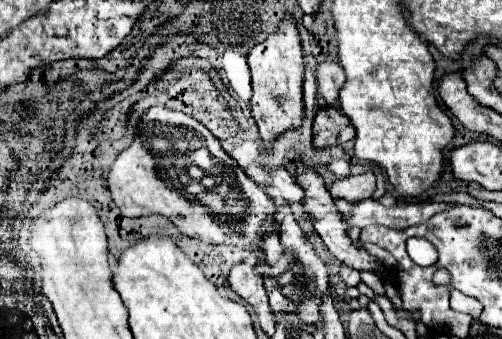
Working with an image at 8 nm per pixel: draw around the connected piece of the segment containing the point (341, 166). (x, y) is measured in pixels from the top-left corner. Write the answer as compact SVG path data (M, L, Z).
M333 160L328 165L328 169L340 178L344 178L351 175L350 164L344 160Z

